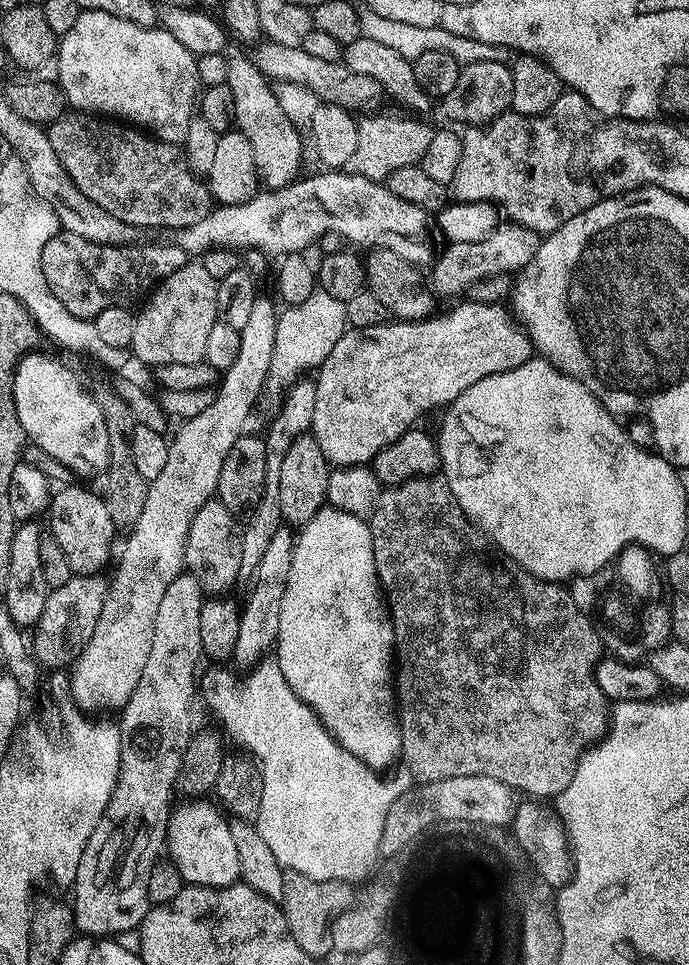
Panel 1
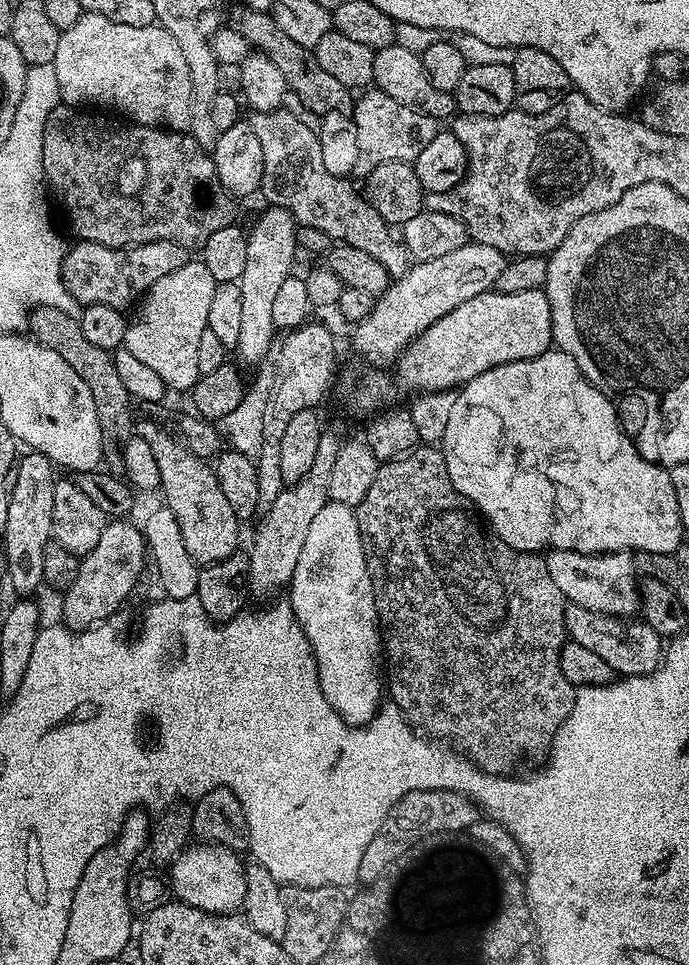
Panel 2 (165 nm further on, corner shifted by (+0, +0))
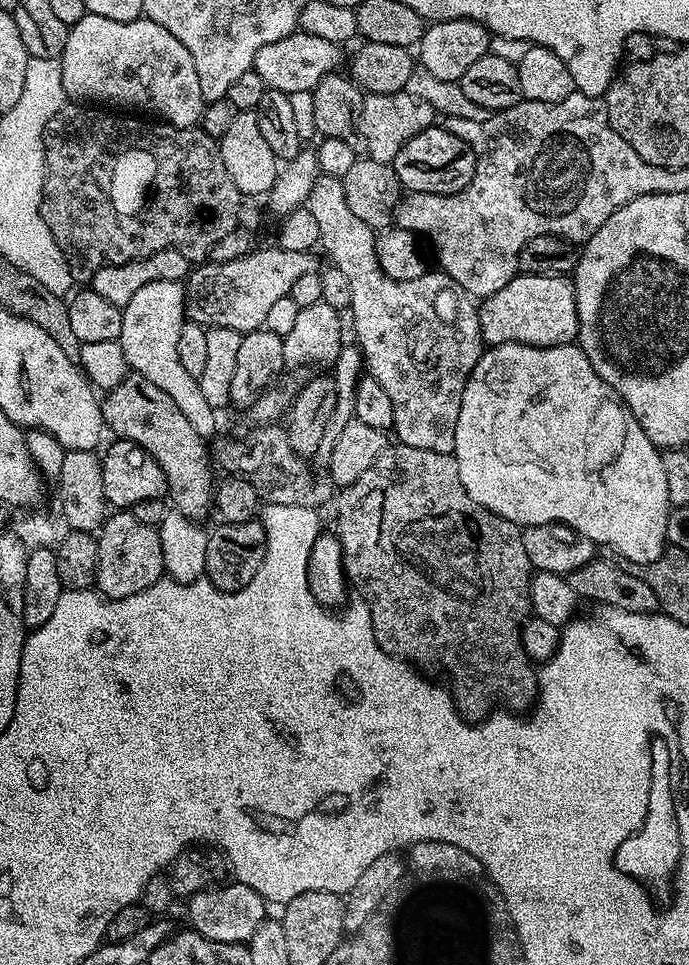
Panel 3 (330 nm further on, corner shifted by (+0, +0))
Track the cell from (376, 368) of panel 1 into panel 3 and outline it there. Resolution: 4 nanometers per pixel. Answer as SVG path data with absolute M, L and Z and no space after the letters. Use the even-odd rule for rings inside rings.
M517 274L502 290L487 297L479 305L480 338L485 345L529 344L539 348L549 348L555 344L571 344L580 335L578 310L576 309L576 292L568 276L526 276Z

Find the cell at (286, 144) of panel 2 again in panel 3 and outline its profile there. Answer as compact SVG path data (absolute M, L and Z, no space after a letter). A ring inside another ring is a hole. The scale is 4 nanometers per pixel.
M321 175L310 190L306 207L310 214L314 214L314 222L318 222L319 247L325 248L332 259L329 261L342 270L346 278L350 278L350 315L356 327L355 343L362 353L362 364L367 375L382 382L382 390L386 390L394 406L392 428L396 432L395 439L406 446L418 446L418 450L455 453L462 390L466 390L466 382L482 355L477 301L442 270L428 270L424 276L413 280L393 280L388 277L376 257L377 233L350 211L343 183L337 177Z

